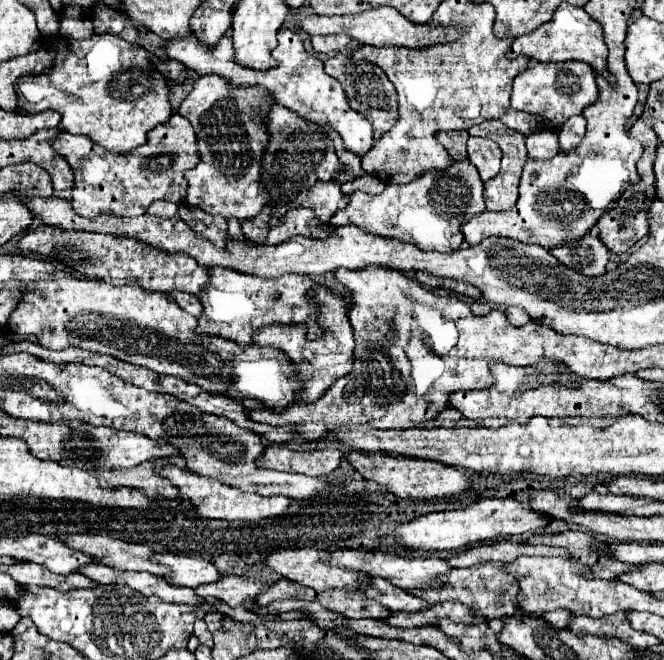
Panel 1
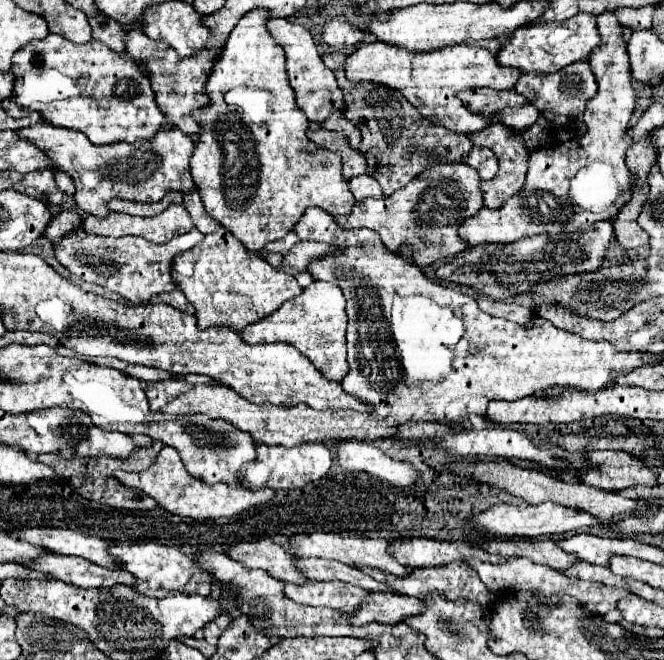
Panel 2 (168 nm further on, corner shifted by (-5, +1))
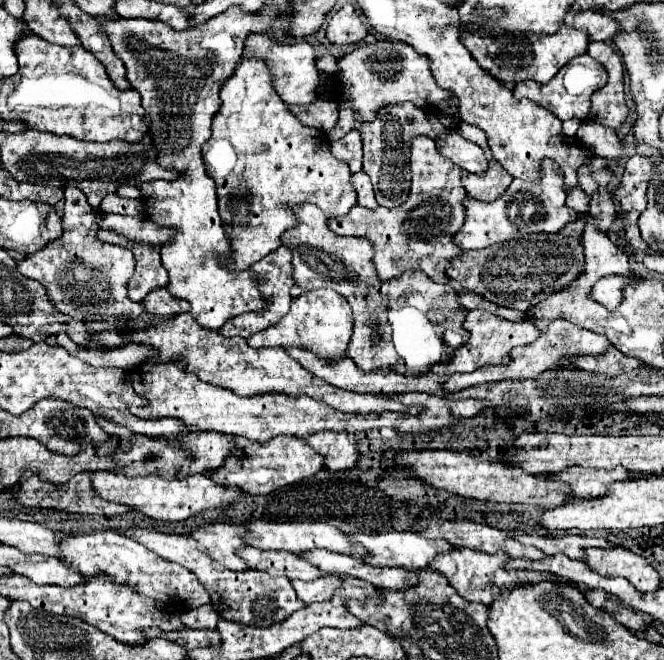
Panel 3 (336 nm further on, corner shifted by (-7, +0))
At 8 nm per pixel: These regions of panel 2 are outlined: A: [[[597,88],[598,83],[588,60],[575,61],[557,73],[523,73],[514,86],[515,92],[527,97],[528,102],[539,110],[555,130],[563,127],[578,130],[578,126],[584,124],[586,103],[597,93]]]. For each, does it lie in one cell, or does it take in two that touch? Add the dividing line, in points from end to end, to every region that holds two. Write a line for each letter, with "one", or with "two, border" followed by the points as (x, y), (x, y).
A: one

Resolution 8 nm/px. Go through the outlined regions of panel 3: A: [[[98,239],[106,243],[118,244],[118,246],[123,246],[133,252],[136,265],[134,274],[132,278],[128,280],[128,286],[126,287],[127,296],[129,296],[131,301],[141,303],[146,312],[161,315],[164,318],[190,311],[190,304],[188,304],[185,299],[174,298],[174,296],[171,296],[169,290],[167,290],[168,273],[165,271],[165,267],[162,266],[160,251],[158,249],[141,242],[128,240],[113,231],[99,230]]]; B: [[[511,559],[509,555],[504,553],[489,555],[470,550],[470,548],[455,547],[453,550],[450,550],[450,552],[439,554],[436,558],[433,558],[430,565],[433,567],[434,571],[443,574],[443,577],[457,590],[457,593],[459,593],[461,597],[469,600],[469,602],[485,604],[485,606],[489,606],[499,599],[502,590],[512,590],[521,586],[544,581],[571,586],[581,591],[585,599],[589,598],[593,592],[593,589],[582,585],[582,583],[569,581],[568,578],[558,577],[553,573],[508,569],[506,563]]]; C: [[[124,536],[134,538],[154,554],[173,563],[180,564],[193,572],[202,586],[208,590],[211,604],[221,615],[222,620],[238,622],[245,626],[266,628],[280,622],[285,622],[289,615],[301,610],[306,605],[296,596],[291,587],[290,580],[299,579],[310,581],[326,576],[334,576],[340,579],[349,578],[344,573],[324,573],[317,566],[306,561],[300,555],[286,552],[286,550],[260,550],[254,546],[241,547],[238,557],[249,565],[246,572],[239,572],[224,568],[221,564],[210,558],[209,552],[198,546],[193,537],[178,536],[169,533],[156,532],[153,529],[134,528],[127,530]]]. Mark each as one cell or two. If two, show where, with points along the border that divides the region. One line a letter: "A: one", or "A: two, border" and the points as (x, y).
A: two, border (166, 287), (157, 287), (139, 302)
B: one
C: two, border (250, 569), (261, 569), (276, 576), (283, 575), (289, 580)

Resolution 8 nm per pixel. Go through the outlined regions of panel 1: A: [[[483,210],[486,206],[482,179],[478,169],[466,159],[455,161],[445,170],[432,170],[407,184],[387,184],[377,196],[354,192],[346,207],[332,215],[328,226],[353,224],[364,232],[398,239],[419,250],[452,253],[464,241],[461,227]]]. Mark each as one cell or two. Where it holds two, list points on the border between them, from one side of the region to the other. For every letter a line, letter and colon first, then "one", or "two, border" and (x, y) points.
A: one

